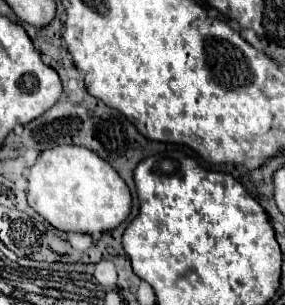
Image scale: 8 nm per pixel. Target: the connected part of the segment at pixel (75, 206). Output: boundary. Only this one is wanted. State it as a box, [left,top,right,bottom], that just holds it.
[29,146,131,232]

